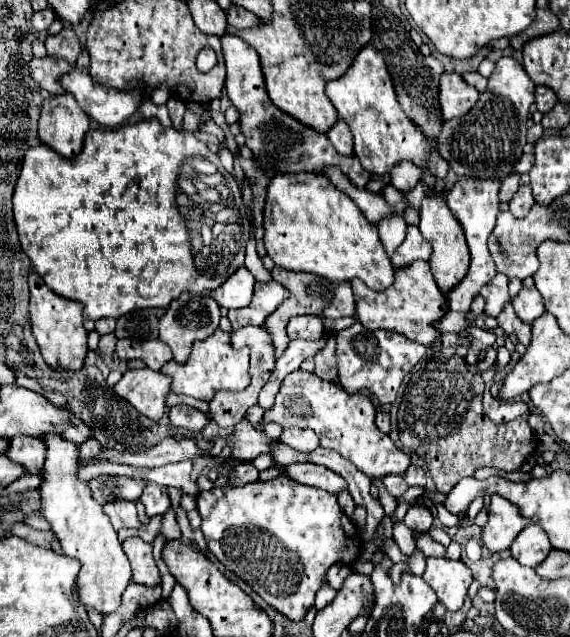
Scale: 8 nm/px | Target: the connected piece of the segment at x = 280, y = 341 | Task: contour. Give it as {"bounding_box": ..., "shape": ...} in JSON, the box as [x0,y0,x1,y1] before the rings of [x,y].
{"bounding_box":[266,267,336,357],"shape":[[[274,267],[272,269],[272,279],[282,283],[288,291],[290,291],[290,297],[266,319],[266,329],[272,333],[274,337],[274,347],[276,347],[276,357],[282,355],[289,343],[289,338],[286,332],[286,326],[288,319],[294,317],[294,315],[320,315],[330,299],[334,297],[334,289],[336,285],[334,283],[328,283],[328,279],[320,279],[318,275],[312,275],[312,273],[294,273],[294,271],[286,271],[282,267]]]}

